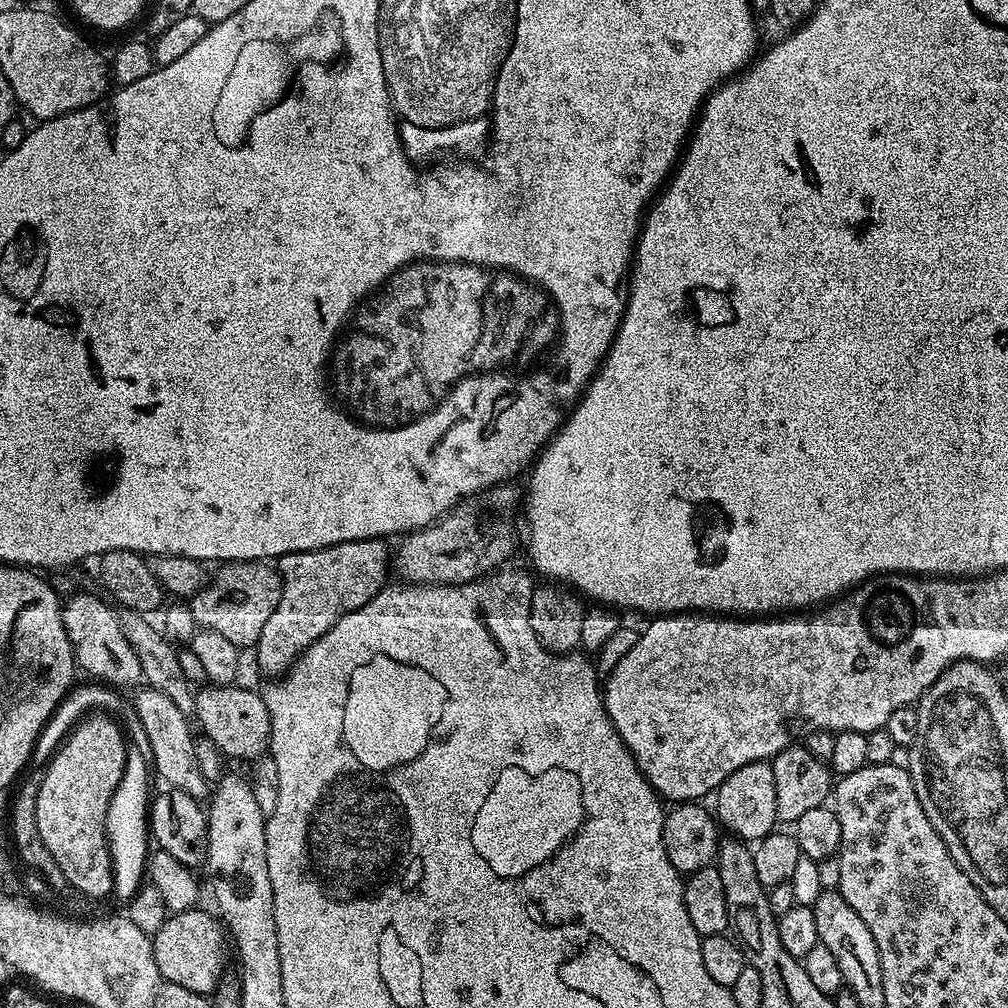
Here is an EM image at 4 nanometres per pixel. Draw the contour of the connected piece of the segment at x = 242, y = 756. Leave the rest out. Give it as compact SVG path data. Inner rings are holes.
M204 686L195 693L196 711L195 719L200 719L201 733L214 745L225 757L233 756L236 760L256 760L260 755L268 752L268 739L270 738L270 712L266 710L264 697L259 691L251 692L248 688L239 686Z

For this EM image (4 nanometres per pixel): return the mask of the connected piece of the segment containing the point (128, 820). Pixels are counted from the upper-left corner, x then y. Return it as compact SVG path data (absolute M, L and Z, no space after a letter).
M129 747L124 753L124 769L122 778L114 790L114 798L110 798L110 810L106 814L106 830L108 831L108 849L112 855L112 892L121 902L131 900L132 895L142 886L146 876L146 865L150 855L150 793L148 794L148 772L150 776L150 760L145 749Z

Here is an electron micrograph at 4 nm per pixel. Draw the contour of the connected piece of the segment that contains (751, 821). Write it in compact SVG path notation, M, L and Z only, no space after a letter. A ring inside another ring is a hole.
M767 760L738 766L738 770L716 789L715 800L714 815L719 827L737 840L759 842L777 827L778 793L774 791L774 770Z

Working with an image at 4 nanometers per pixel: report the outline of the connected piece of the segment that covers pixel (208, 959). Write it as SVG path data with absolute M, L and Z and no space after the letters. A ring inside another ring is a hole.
M197 906L169 915L164 925L152 936L152 949L161 981L176 983L186 990L212 994L224 976L224 959L228 952L230 956L230 937L223 923L211 911L203 912L202 909Z

